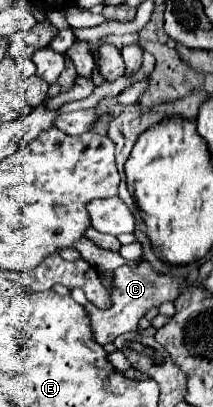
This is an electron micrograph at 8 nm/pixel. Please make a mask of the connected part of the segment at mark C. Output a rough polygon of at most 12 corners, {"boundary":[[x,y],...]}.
{"boundary":[[145,261],[139,269],[115,269],[109,289],[113,307],[87,309],[99,345],[137,331],[139,319],[191,283],[157,275]]}

